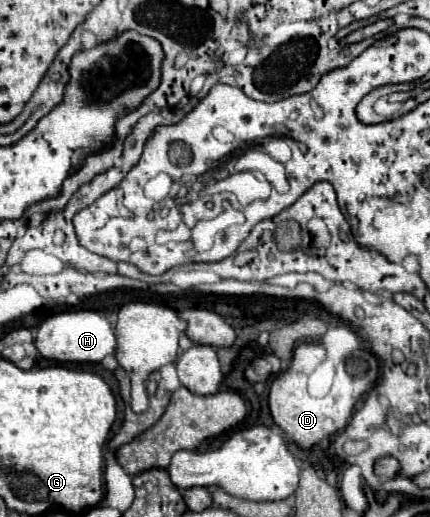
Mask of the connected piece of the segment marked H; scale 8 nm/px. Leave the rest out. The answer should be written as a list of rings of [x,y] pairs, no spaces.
[[[69,311],[59,313],[41,323],[35,337],[35,347],[45,359],[61,363],[99,363],[105,355],[115,351],[115,335],[111,323],[97,311]]]

